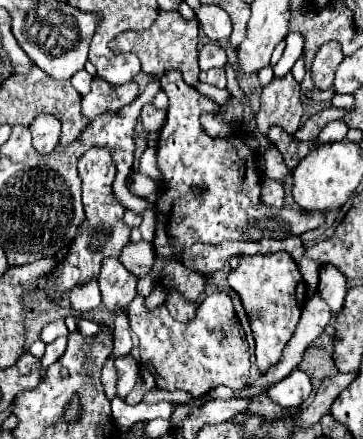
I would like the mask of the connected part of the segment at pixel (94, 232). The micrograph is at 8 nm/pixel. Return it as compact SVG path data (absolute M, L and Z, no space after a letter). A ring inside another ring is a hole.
M99 146L87 150L77 162L77 172L81 178L81 196L83 196L83 206L85 206L85 220L83 220L83 226L77 230L75 240L59 256L59 266L55 266L55 270L51 270L51 274L47 276L51 282L51 286L49 286L51 296L61 296L67 290L71 290L73 286L81 286L87 280L97 278L103 258L107 258L107 256L119 258L123 246L129 244L131 228L123 220L123 214L125 214L123 204L113 194L115 166L113 166L109 150L99 148Z

